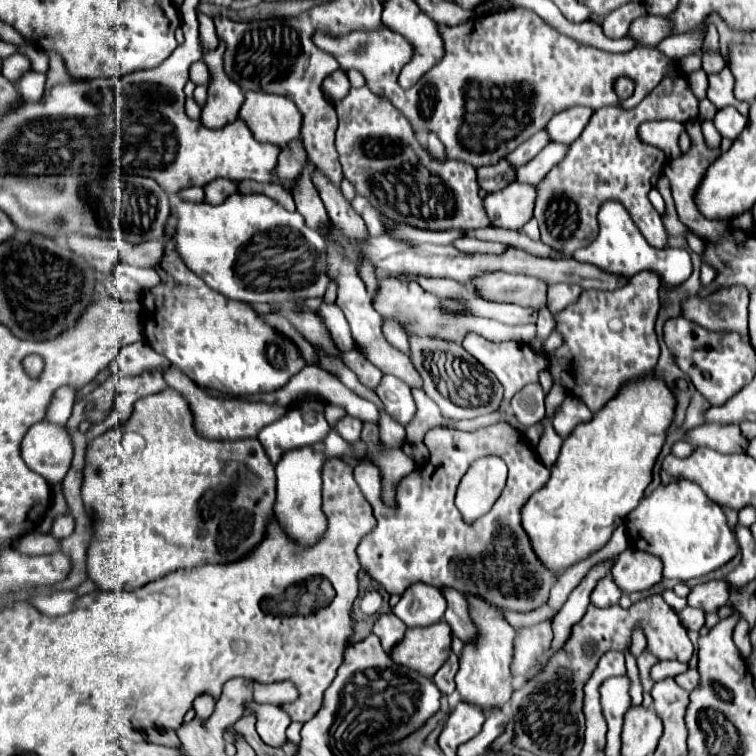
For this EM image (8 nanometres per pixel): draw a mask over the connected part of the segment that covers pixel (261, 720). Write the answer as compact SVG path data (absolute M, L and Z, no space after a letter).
M247 701L245 711L255 713L257 733L263 737L267 745L279 747L283 745L283 741L287 741L285 729L289 727L291 717L287 717L287 711L281 705L261 705L255 701Z

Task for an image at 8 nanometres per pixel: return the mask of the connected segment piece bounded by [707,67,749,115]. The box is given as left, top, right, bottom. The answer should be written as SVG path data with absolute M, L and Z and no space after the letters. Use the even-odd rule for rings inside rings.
M725 67L721 73L709 75L707 99L709 99L717 109L723 109L723 107L727 107L727 105L733 105L739 113L747 115L749 103L735 99L733 87L735 87L735 77L733 77L733 73L729 71L729 67Z

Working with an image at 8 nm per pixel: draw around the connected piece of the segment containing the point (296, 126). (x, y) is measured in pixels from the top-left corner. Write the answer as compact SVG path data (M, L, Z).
M249 91L245 95L245 103L239 111L239 117L247 123L247 127L251 129L251 133L255 135L257 141L263 143L271 143L275 147L279 147L281 151L285 151L289 147L289 143L293 141L301 141L301 125L303 125L303 117L301 111L295 107L295 103L283 95L271 95L271 93L261 93L261 91Z

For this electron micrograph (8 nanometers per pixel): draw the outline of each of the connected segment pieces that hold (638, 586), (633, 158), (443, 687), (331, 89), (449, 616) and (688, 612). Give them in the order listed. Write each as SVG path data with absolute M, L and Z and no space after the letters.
M625 549L617 557L611 575L623 593L633 593L647 591L657 585L661 581L661 569L663 565L659 557L637 549Z
M679 67L671 69L671 77L667 77L667 81L661 81L635 109L627 111L621 107L603 107L603 109L595 111L591 115L587 127L583 129L583 133L569 145L567 157L559 165L555 165L543 181L537 183L535 219L539 221L539 227L541 227L541 241L559 249L565 255L573 255L575 249L587 247L597 237L597 233L599 233L597 231L599 229L599 223L597 223L599 207L605 201L619 201L629 211L631 219L635 221L635 225L639 227L643 237L647 237L647 241L653 247L665 247L667 233L665 233L661 217L659 217L659 213L655 213L655 207L651 205L647 193L651 191L651 177L663 175L663 169L667 165L667 157L661 149L641 141L639 125L645 121L665 121L665 119L691 121L691 119L697 119L697 115L699 115L699 101L689 87L687 75Z
M451 651L449 661L447 661L447 663L435 673L435 677L433 677L433 681L435 681L435 685L439 687L441 693L451 695L451 693L455 691L455 681L453 681L453 677L455 677L457 669L459 669L459 659L457 659L457 655Z
M335 71L331 75L325 77L323 81L323 93L331 99L331 101L337 101L337 99L343 99L347 93L349 93L349 79L347 79L347 73L345 71Z
M451 587L441 589L443 597L447 599L447 611L445 611L445 621L451 625L453 633L461 639L467 641L467 637L475 637L475 625L469 619L469 613L465 611L465 597Z
M686 606L679 613L683 626L688 631L699 631L705 623L705 614L702 610Z

